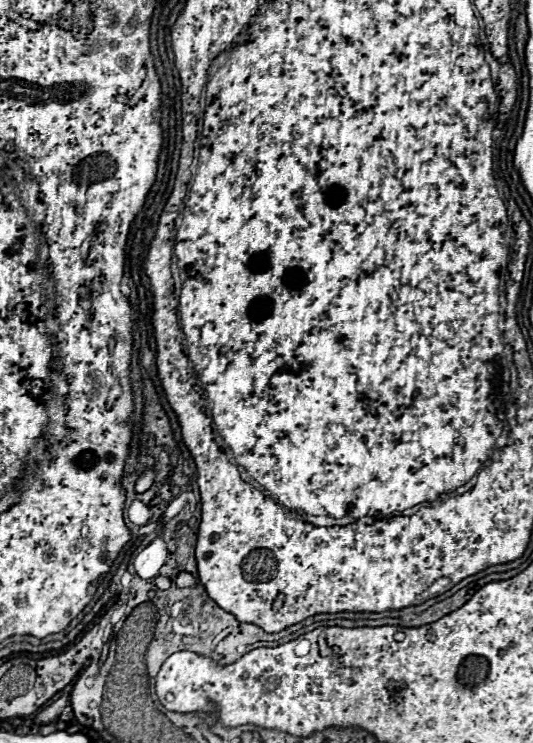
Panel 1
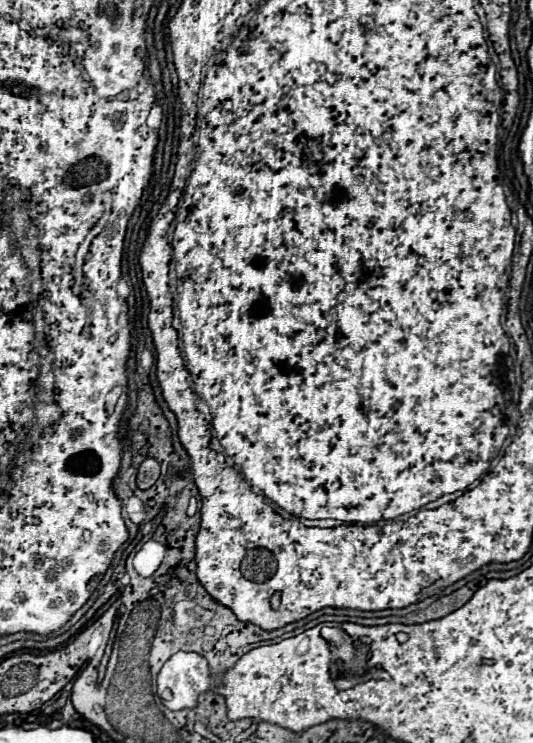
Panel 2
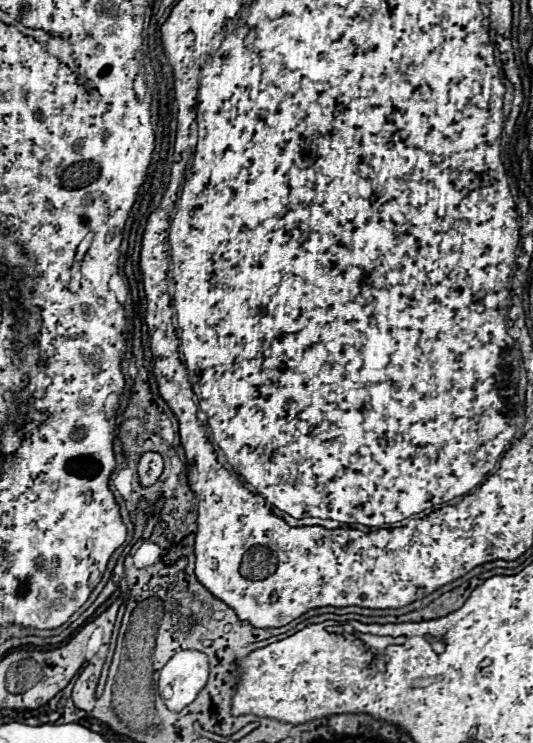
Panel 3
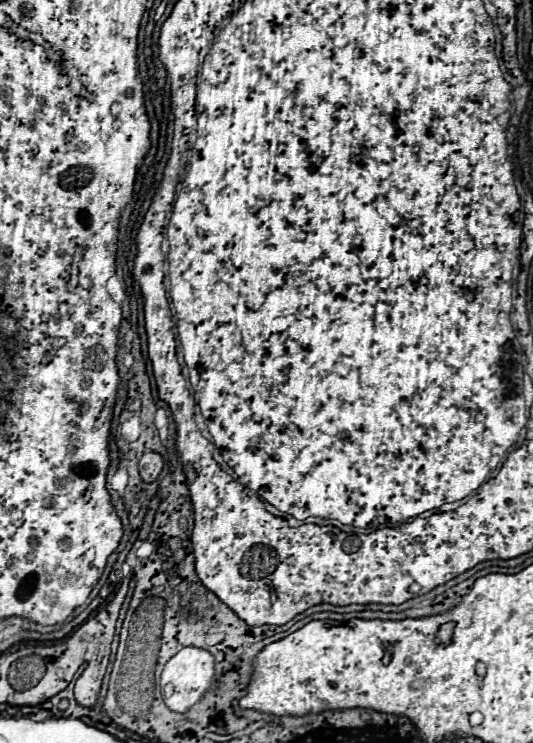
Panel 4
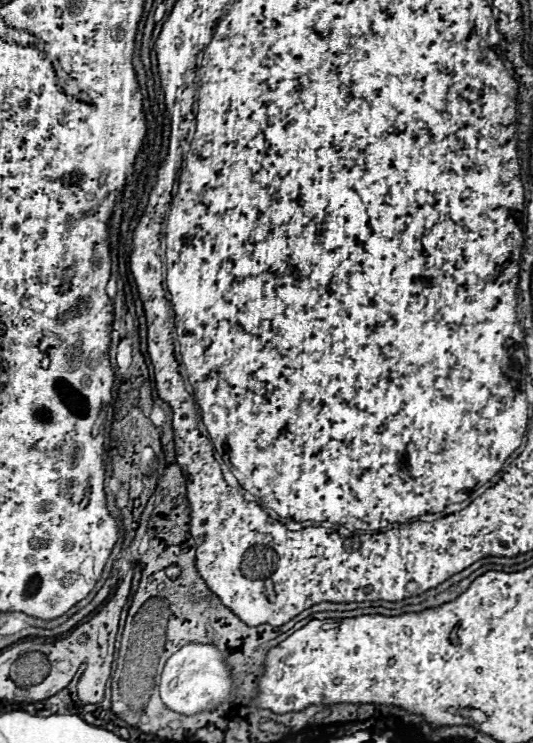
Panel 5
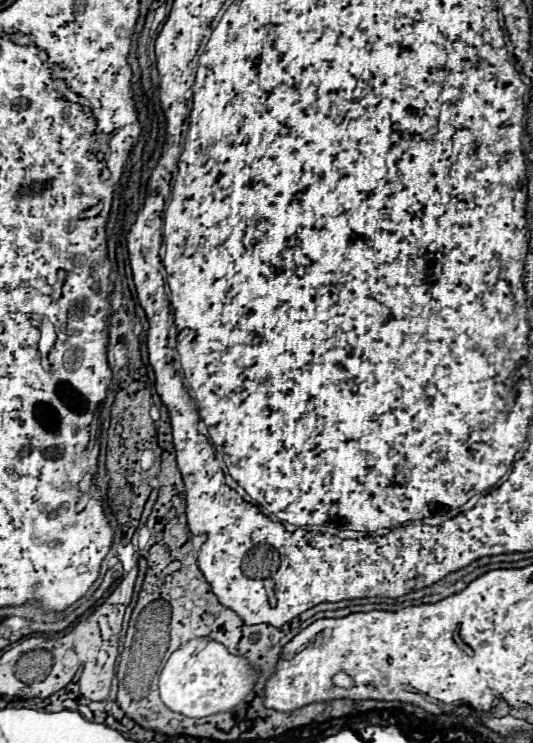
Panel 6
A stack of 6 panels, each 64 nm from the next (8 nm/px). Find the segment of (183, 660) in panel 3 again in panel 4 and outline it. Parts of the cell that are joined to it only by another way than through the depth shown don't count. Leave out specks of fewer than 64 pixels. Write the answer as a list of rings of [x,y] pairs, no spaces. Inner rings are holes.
[[[186,646],[182,648],[176,656],[172,656],[164,670],[162,670],[162,676],[160,676],[160,690],[162,690],[162,696],[164,696],[164,702],[166,706],[172,710],[172,712],[188,712],[194,704],[198,704],[198,701],[212,688],[214,684],[218,682],[216,678],[216,662],[214,662],[214,656],[208,650],[204,648],[198,648],[198,646]]]

